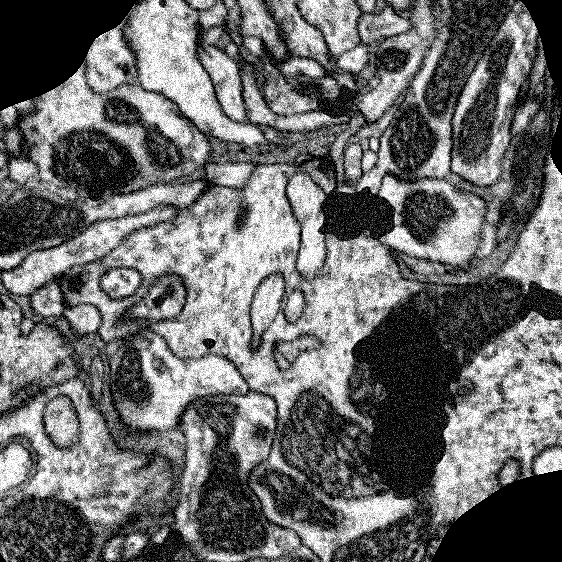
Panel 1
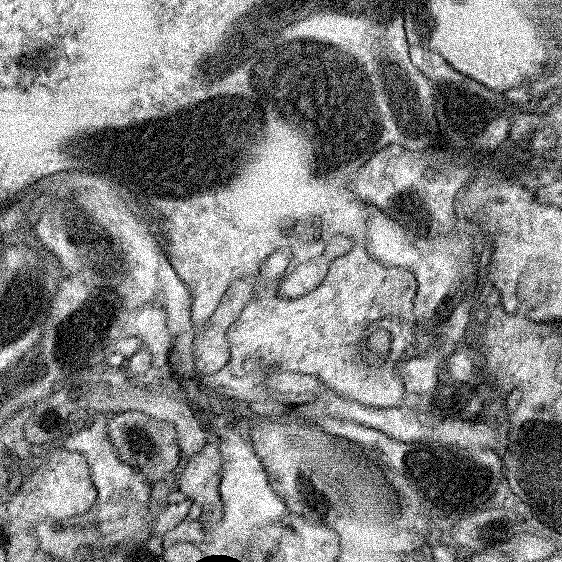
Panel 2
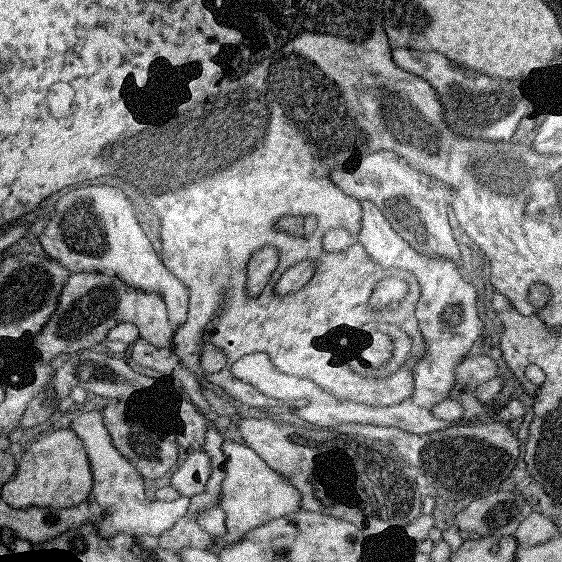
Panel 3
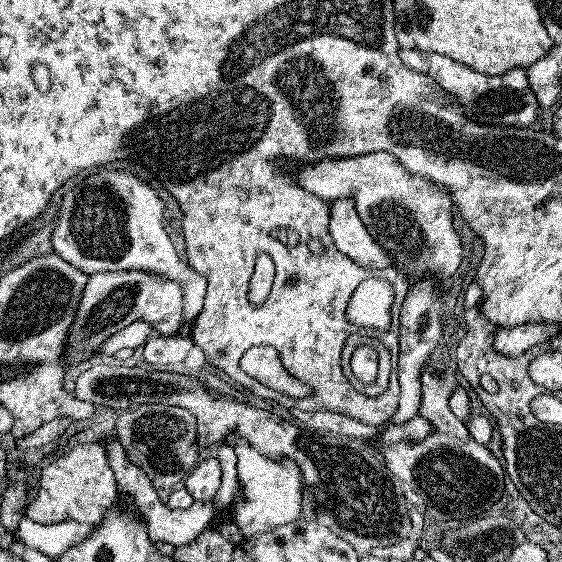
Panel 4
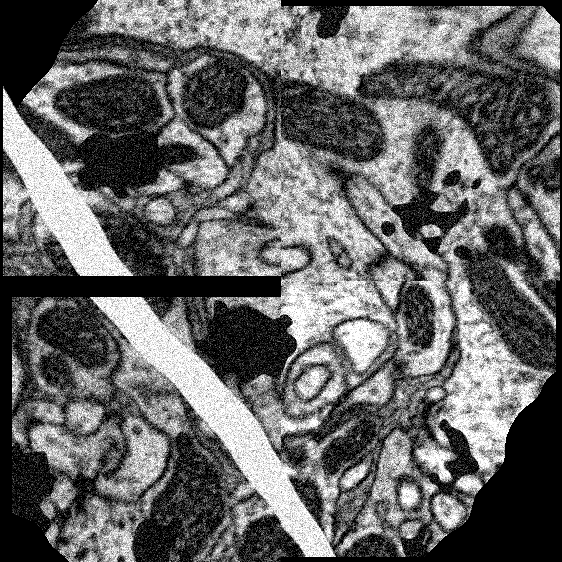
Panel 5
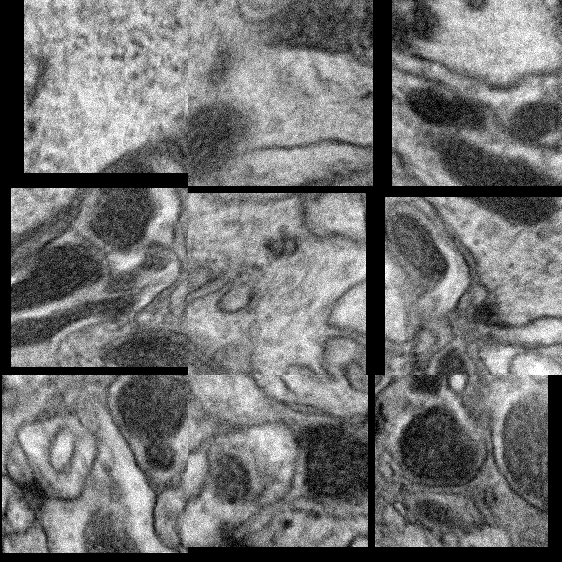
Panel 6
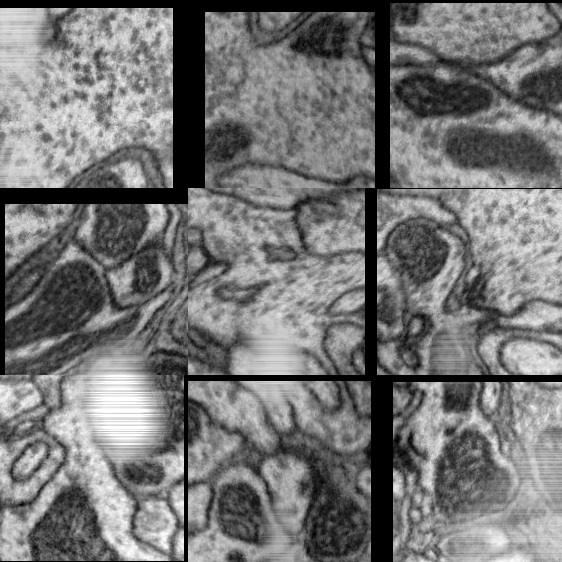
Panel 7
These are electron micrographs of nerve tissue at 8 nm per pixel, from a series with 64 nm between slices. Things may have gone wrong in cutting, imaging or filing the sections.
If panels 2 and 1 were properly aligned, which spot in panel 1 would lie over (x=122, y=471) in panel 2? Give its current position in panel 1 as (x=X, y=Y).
(x=298, y=51)

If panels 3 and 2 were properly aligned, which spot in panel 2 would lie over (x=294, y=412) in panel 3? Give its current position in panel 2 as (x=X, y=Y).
(x=293, y=409)

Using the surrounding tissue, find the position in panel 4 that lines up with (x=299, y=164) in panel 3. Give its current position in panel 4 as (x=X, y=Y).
(x=290, y=169)

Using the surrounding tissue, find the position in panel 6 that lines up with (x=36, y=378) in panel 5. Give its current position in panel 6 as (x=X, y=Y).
(x=153, y=473)

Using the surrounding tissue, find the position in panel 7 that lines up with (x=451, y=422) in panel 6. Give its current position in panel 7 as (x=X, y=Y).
(x=485, y=446)

